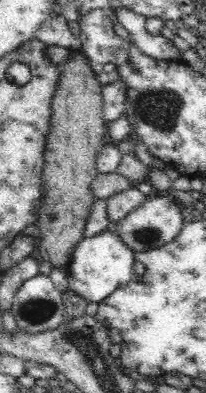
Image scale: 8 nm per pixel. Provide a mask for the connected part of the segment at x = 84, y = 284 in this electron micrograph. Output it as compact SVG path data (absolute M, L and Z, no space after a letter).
M103 230L100 234L84 237L75 248L68 264L68 279L71 292L79 294L85 300L101 303L117 288L126 287L135 278L133 264L135 252L127 247L117 232Z

